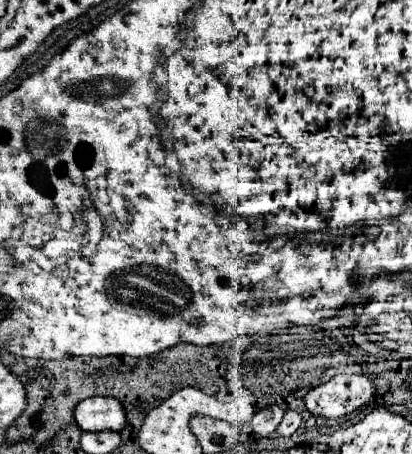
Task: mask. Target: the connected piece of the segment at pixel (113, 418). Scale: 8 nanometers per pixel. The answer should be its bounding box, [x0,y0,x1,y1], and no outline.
[74,397,126,431]

